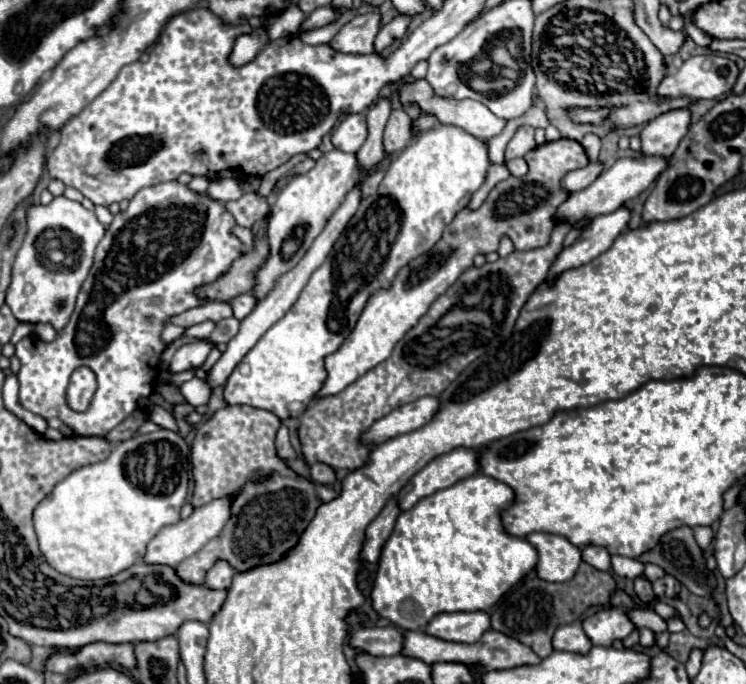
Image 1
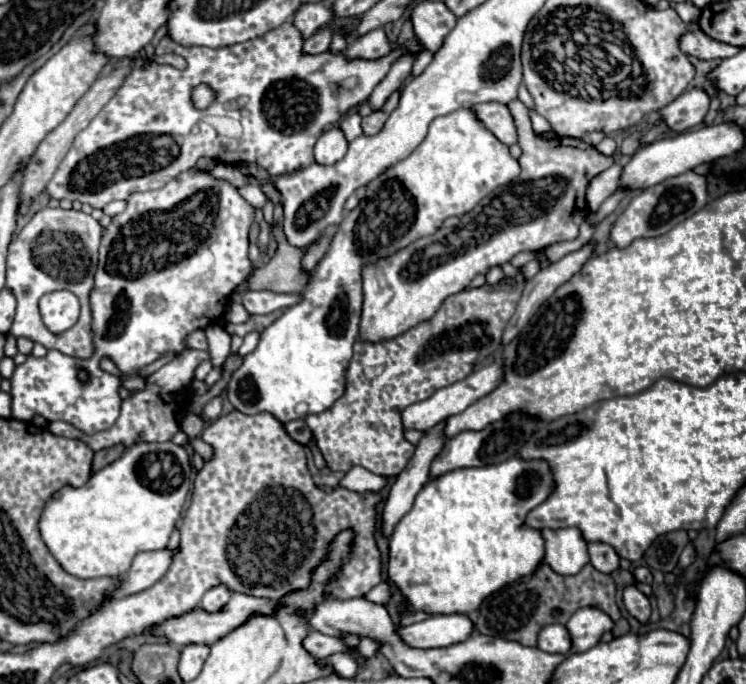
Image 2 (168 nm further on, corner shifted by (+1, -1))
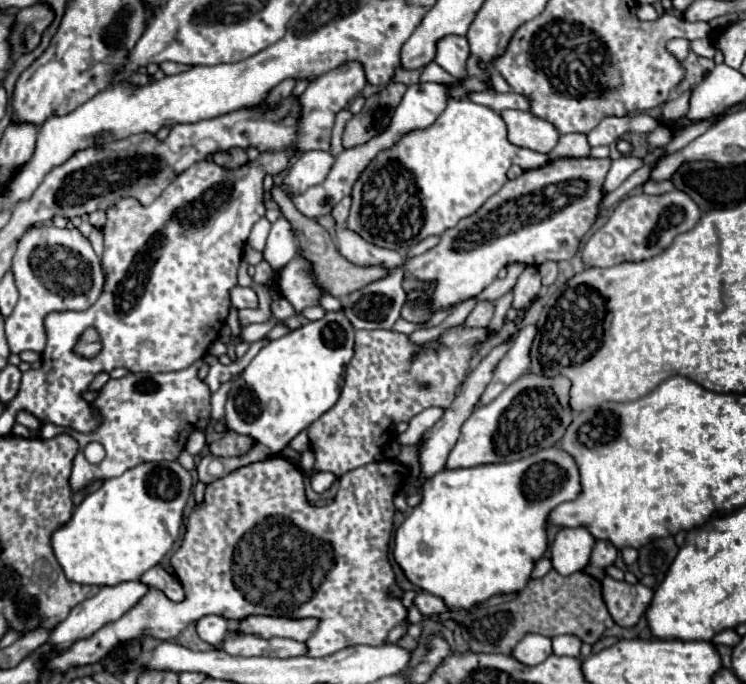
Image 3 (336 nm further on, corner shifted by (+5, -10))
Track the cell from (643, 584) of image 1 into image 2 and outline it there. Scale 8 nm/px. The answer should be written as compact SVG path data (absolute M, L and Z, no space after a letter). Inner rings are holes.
M635 586L623 588L623 604L625 604L627 612L631 616L635 616L641 624L645 624L649 620L649 614L651 614L649 598L643 592L639 592Z

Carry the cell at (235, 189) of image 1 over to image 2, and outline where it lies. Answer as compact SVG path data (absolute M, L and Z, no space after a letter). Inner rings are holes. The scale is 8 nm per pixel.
M251 184L251 186L245 186L245 188L239 188L239 192L241 192L241 196L243 196L249 204L253 204L255 208L263 208L265 202L267 202L267 196L261 192L261 188L259 188L257 184Z

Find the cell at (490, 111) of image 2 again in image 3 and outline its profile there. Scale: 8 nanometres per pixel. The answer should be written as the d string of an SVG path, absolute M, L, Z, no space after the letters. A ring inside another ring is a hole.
M501 111L507 125L507 139L515 147L525 147L537 153L551 153L557 145L559 131L543 119L535 119L529 111Z

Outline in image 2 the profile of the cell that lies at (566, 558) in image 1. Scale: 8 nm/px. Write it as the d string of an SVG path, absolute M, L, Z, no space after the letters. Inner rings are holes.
M579 528L541 530L545 538L545 562L557 574L577 574L587 562L587 542Z

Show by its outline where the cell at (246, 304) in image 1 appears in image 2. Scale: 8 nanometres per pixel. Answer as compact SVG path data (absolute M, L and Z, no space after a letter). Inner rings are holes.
M247 290L243 306L249 314L271 314L279 308L289 308L299 302L301 294L277 294L271 290Z

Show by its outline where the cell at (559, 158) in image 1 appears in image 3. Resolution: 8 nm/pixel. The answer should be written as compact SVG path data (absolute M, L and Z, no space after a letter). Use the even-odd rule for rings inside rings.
M561 157L543 167L527 169L517 179L507 181L499 193L489 197L481 209L465 217L457 227L447 229L437 247L417 257L405 257L397 251L371 247L347 227L337 227L337 251L353 265L383 265L385 269L409 271L417 281L433 285L429 303L431 313L461 303L481 293L497 279L501 267L509 263L541 265L545 261L571 259L583 235L597 219L597 207L603 199L601 185L611 159Z

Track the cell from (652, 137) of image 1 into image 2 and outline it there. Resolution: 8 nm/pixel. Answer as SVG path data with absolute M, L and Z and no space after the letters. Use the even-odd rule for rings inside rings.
M691 88L667 104L663 110L659 110L659 116L675 132L691 130L703 122L705 114L709 112L709 102L711 98L705 90Z

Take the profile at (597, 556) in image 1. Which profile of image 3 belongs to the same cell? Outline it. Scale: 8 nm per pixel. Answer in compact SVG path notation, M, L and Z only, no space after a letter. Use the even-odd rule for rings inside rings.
M597 541L593 547L593 553L591 553L591 559L585 567L585 573L589 573L595 579L603 579L607 567L611 567L615 563L617 555L619 555L619 551L611 543Z

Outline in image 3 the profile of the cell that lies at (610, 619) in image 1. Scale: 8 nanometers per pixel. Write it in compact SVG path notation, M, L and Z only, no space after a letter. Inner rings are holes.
M559 635L553 639L553 655L567 655L579 659L581 645L583 641L577 635Z

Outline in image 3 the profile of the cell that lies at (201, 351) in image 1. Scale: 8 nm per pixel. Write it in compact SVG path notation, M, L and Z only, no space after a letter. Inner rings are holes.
M195 361L191 367L171 373L129 373L123 379L109 379L109 383L101 389L99 399L93 401L93 407L101 413L103 423L97 431L83 435L69 427L59 427L53 423L45 423L41 427L43 439L53 439L61 433L71 435L79 443L79 453L73 463L71 473L71 489L83 489L95 479L111 479L119 477L123 471L145 463L145 461L173 461L181 453L187 443L189 433L195 429L205 429L211 421L211 403L209 403L209 387L197 377L203 361ZM97 441L105 447L105 459L97 465L91 465L83 449L87 443Z

